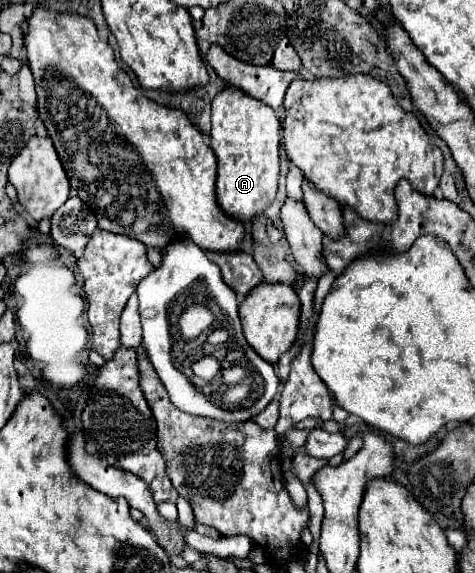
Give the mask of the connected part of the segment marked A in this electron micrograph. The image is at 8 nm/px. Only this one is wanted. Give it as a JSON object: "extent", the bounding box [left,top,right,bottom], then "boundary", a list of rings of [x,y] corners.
{"extent":[210,87,280,223],"boundary":[[[226,87],[214,97],[210,147],[218,157],[216,201],[228,217],[250,223],[272,205],[280,173],[280,129],[274,109],[242,95],[236,87]]]}

